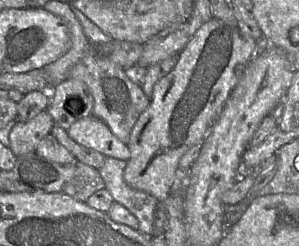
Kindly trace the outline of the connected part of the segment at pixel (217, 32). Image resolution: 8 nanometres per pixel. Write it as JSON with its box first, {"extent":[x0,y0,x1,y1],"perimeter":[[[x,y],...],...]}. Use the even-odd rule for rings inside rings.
{"extent":[123,17,264,202],"perimeter":[[[214,17],[204,23],[176,55],[174,68],[155,83],[149,106],[131,130],[127,143],[130,158],[123,173],[126,184],[154,196],[159,202],[164,201],[171,193],[180,159],[192,146],[203,142],[237,85],[242,70],[264,48],[264,41],[242,34],[237,26]]]}

